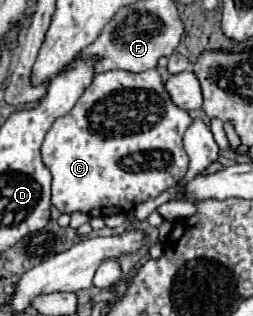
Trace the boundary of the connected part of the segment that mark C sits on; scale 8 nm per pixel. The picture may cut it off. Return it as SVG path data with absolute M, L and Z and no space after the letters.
M156 69L144 73L108 71L96 75L72 111L58 117L44 137L42 161L52 173L52 205L60 213L82 211L90 217L108 217L128 213L138 203L156 199L188 171L190 159L184 151L182 135L190 123L190 115L172 103Z

